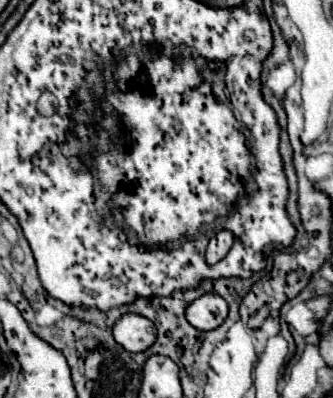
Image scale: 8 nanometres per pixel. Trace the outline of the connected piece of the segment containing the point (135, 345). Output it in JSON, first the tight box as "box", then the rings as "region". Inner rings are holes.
{"box":[112,312,156,352],"region":[[[134,312],[124,314],[114,324],[112,334],[114,334],[116,342],[120,346],[124,346],[128,352],[142,352],[148,346],[152,346],[156,340],[154,322],[140,316],[140,314],[134,314]]]}

